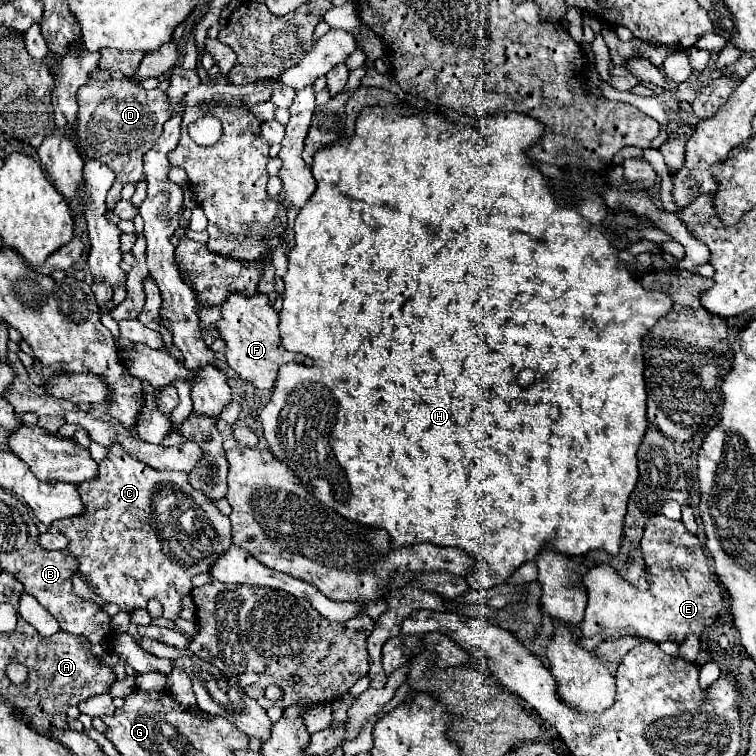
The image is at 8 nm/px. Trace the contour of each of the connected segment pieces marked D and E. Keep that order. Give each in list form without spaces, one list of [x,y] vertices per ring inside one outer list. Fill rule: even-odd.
[[[129,78],[123,80],[89,80],[81,86],[79,94],[79,138],[87,158],[99,158],[115,172],[115,184],[106,197],[109,210],[121,200],[121,188],[127,182],[145,180],[143,174],[143,154],[153,146],[153,142],[161,136],[163,124],[173,116],[173,108],[169,104],[167,92],[155,88],[145,90]],[[87,128],[89,138],[87,140]]]
[[[663,516],[649,518],[645,524],[643,532],[643,558],[645,558],[645,570],[647,570],[647,580],[649,580],[649,592],[639,594],[635,587],[621,578],[611,566],[595,566],[591,568],[583,582],[587,588],[587,610],[585,618],[579,624],[581,636],[591,638],[601,634],[603,640],[617,640],[623,636],[639,636],[643,640],[651,640],[661,644],[663,640],[673,640],[681,644],[689,634],[695,634],[697,638],[703,640],[703,646],[713,648],[717,642],[711,636],[711,628],[715,626],[719,618],[719,610],[723,608],[723,594],[719,588],[719,582],[715,576],[711,576],[709,566],[707,566],[707,556],[701,548],[701,542],[695,534],[691,534],[683,522],[675,522]]]

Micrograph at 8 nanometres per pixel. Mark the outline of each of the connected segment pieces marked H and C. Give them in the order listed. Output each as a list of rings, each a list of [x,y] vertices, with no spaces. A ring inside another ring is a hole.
[[[363,108],[361,116],[357,118],[355,124],[355,134],[349,140],[341,140],[339,144],[331,144],[323,150],[319,150],[315,154],[315,162],[313,162],[313,176],[317,180],[317,190],[315,196],[311,196],[311,200],[307,200],[305,208],[299,210],[299,216],[295,220],[295,246],[289,252],[289,266],[287,272],[283,276],[285,282],[285,294],[283,294],[283,308],[279,312],[279,330],[281,330],[281,340],[283,346],[291,352],[301,352],[309,358],[313,358],[313,366],[305,368],[301,364],[285,364],[279,368],[273,392],[271,392],[271,400],[269,404],[261,410],[261,422],[263,422],[263,436],[269,444],[269,450],[273,452],[273,456],[277,460],[281,460],[285,466],[289,466],[293,470],[293,474],[297,474],[297,478],[301,478],[301,484],[305,488],[309,488],[309,492],[313,492],[313,496],[333,508],[337,514],[341,514],[345,520],[357,522],[365,528],[381,528],[385,532],[389,532],[391,536],[391,546],[393,548],[401,548],[401,546],[411,546],[411,544],[419,544],[419,542],[431,542],[435,546],[457,546],[461,550],[465,550],[469,556],[473,556],[476,561],[475,568],[465,576],[467,584],[471,588],[481,588],[481,590],[489,590],[497,584],[503,584],[523,562],[529,562],[533,558],[539,556],[539,552],[543,550],[543,546],[549,546],[561,554],[567,556],[581,556],[593,550],[603,550],[609,554],[619,554],[621,548],[621,536],[623,536],[623,524],[625,524],[625,514],[627,514],[627,500],[629,494],[633,492],[637,480],[639,480],[639,470],[637,470],[637,448],[643,440],[645,428],[647,428],[647,416],[645,416],[645,400],[647,400],[647,392],[645,392],[645,380],[643,380],[643,348],[641,348],[641,338],[647,334],[647,328],[653,326],[661,316],[665,316],[665,312],[669,312],[673,308],[673,300],[663,294],[663,292],[649,292],[645,288],[641,288],[639,282],[633,280],[633,276],[625,270],[623,262],[617,258],[617,252],[621,248],[615,248],[609,244],[613,234],[605,234],[599,228],[595,228],[593,224],[589,224],[587,220],[583,220],[583,216],[579,216],[579,212],[575,208],[563,208],[559,206],[549,190],[547,178],[533,168],[531,158],[527,158],[525,150],[535,144],[543,134],[543,124],[537,120],[531,120],[525,114],[517,114],[517,112],[501,112],[497,116],[485,118],[483,120],[483,128],[471,128],[471,126],[463,126],[463,124],[455,124],[445,120],[441,114],[431,114],[425,110],[419,110],[413,116],[401,116],[397,108]],[[529,368],[533,372],[533,382],[529,386],[521,386],[517,382],[517,376],[521,370]]]
[[[113,444],[113,446],[109,448],[107,458],[105,458],[103,462],[98,463],[97,474],[99,474],[97,480],[85,480],[85,482],[81,482],[81,484],[77,484],[77,490],[79,490],[81,500],[83,500],[87,512],[85,512],[83,516],[59,519],[53,524],[55,528],[59,528],[69,539],[67,550],[71,552],[71,556],[77,558],[81,578],[95,590],[95,594],[97,594],[103,602],[113,602],[113,604],[117,604],[123,612],[133,612],[133,610],[137,610],[137,608],[145,608],[147,602],[149,602],[151,598],[155,598],[155,600],[159,600],[159,602],[163,604],[163,616],[165,616],[167,620],[177,620],[177,618],[179,618],[179,610],[181,610],[181,600],[183,600],[183,596],[187,596],[187,594],[193,590],[191,578],[197,576],[197,574],[201,574],[201,572],[207,572],[207,570],[215,564],[215,560],[221,556],[221,552],[225,552],[225,550],[231,546],[231,524],[229,524],[229,518],[223,516],[211,500],[207,500],[201,492],[197,492],[197,490],[187,482],[187,474],[185,474],[185,472],[159,472],[159,470],[153,470],[153,468],[137,462],[135,458],[131,458],[119,444]]]

